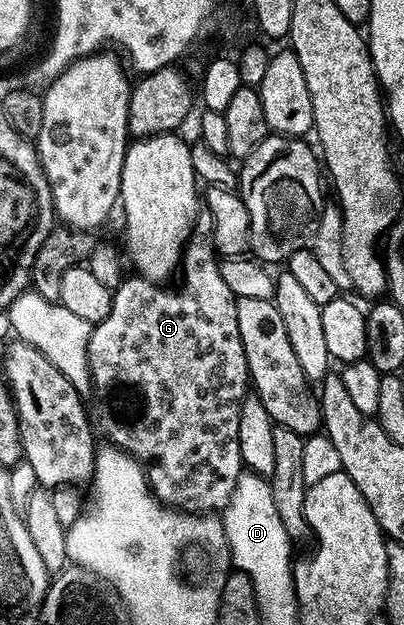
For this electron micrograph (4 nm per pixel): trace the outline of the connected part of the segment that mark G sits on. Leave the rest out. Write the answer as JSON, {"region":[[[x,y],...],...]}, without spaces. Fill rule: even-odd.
{"region":[[[209,207],[201,210],[200,216],[194,222],[191,236],[184,250],[184,269],[186,274],[182,277],[182,286],[179,289],[165,289],[165,284],[151,279],[146,275],[127,276],[113,290],[112,307],[103,321],[97,322],[90,333],[90,342],[86,345],[86,357],[90,360],[90,381],[94,384],[94,398],[88,401],[88,417],[93,428],[99,434],[103,433],[105,440],[112,446],[118,446],[125,451],[135,462],[146,464],[145,476],[154,497],[163,505],[178,510],[186,510],[191,515],[210,515],[215,511],[222,511],[229,502],[239,474],[243,470],[242,456],[238,446],[238,408],[242,406],[243,397],[247,396],[248,389],[248,362],[246,360],[247,346],[242,343],[240,323],[238,322],[238,301],[230,284],[226,282],[225,272],[218,269],[218,261],[214,258],[216,245],[206,236],[214,233],[214,220]]]}

